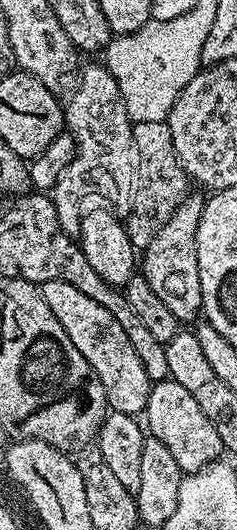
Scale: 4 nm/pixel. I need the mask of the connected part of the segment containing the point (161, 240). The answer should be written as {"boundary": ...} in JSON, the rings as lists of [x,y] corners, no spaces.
{"boundary":[[[187,194],[172,217],[164,221],[164,229],[160,229],[156,237],[152,237],[152,241],[140,255],[140,273],[182,325],[190,325],[190,322],[193,324],[202,309],[200,273],[196,261],[196,229],[200,225],[203,202],[203,196]]]}

